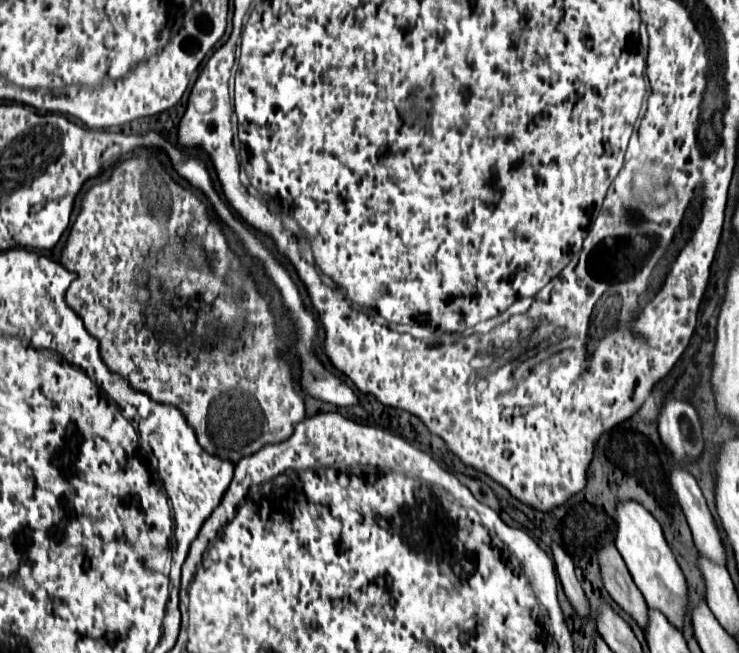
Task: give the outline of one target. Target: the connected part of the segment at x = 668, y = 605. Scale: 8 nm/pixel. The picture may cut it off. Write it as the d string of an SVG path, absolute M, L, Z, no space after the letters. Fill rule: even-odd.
M624 501L616 507L616 547L626 561L626 567L636 583L636 587L642 591L646 603L650 609L656 609L664 613L664 617L682 631L684 617L688 611L688 585L686 577L668 547L660 523L636 501Z

